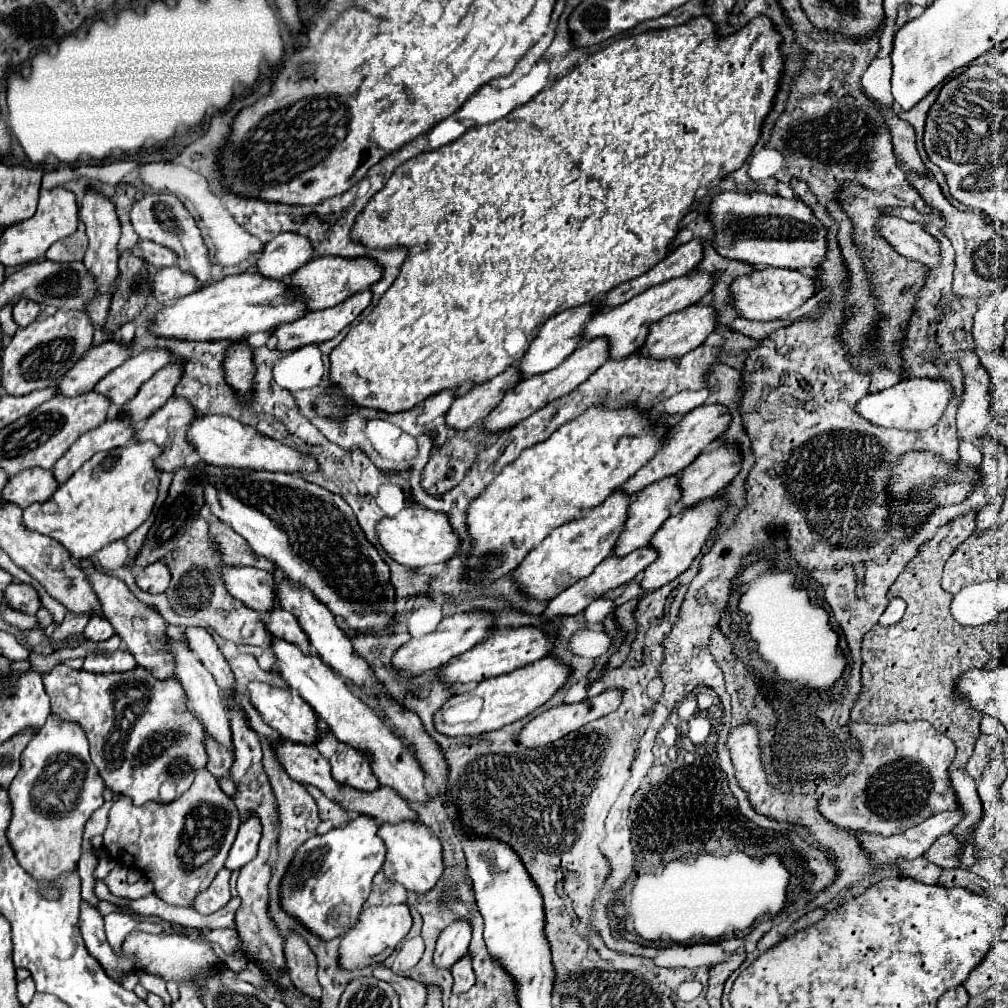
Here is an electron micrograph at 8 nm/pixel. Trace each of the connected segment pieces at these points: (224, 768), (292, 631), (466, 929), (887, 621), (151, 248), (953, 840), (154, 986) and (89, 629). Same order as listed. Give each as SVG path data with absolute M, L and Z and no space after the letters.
M210 735L206 737L206 751L208 751L208 757L210 757L206 769L208 769L214 777L224 777L224 775L228 775L228 773L230 773L230 765L234 763L232 753L230 753L226 747L218 745Z
M276 609L276 611L268 613L264 621L266 621L266 629L270 635L296 643L304 651L310 647L310 639L306 639L306 633L302 631L302 627L298 627L298 621L294 619L292 613Z
M466 917L456 919L454 923L450 923L450 927L446 927L440 933L434 951L434 963L438 967L452 967L460 957L466 955L470 939L472 939L470 919Z
M892 597L888 607L886 607L886 611L880 617L880 625L882 627L890 627L890 625L898 623L902 619L902 615L904 615L904 609L906 609L906 603L900 597Z
M144 241L142 243L142 259L146 259L148 263L156 265L156 267L170 267L178 263L178 255L174 255L174 251L170 251L168 247L162 247L158 243L150 243Z
M946 833L932 843L932 847L926 851L926 859L930 859L932 863L936 863L940 867L942 867L944 857L954 857L956 861L962 861L962 857L956 857L958 849L960 849L958 847L958 837L954 833Z
M138 971L138 979L140 979L142 987L160 995L164 999L164 1003L170 1003L170 995L166 991L166 981L162 979L162 975L146 975L146 971Z
M92 615L90 621L88 621L88 625L86 625L86 629L84 629L84 633L86 633L86 637L90 641L104 641L104 639L108 639L108 637L114 635L114 627L110 627L110 623L108 623L106 617Z

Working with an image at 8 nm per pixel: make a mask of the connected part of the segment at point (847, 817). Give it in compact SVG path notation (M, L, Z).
M896 721L890 725L852 723L848 731L862 743L864 761L838 787L820 799L820 813L836 825L898 835L930 815L956 807L956 793L950 785L948 765L954 757L954 743L926 721Z

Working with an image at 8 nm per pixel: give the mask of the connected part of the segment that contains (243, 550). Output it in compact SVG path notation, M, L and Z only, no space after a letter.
M214 519L210 523L210 537L212 541L218 545L220 553L224 555L224 563L226 565L242 565L242 567L258 567L258 569L266 569L268 573L274 571L274 563L268 559L262 559L260 555L256 555L250 545L232 531L230 525L220 523L218 519Z

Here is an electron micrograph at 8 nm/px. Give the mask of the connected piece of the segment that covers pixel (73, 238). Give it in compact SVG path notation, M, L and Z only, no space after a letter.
M78 229L76 233L68 235L66 239L54 243L46 251L46 259L50 261L82 261L82 255L86 253L86 233L84 229Z

